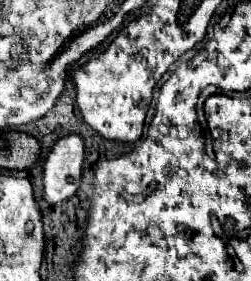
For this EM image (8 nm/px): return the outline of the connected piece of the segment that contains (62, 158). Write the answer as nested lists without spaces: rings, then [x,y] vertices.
[[[65,136],[53,144],[43,164],[43,200],[49,204],[71,198],[81,182],[85,144],[81,136]]]

